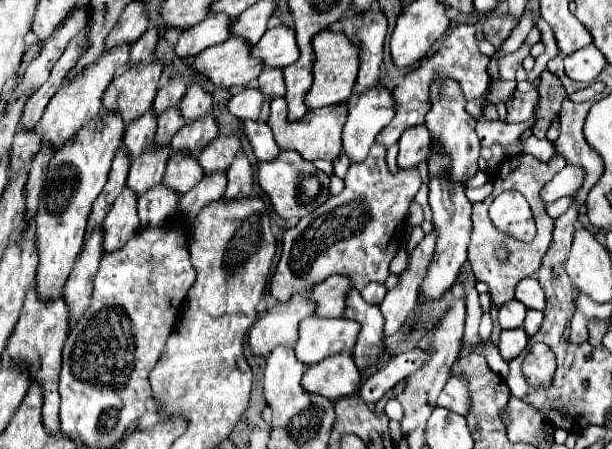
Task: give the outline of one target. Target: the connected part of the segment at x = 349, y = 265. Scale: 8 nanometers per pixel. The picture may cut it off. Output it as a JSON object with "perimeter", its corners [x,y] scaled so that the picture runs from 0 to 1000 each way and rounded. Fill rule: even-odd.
{"perimeter":[[[609,321],[603,347],[567,379],[564,419],[554,437],[538,441],[518,472],[466,512],[459,535],[462,561],[443,615],[440,655],[453,673],[466,673],[492,650],[492,641],[508,641],[541,610],[570,615],[583,646],[603,628],[626,633],[636,615],[636,584],[658,535],[665,468],[685,414],[688,392],[681,374],[639,388],[629,365],[629,330]]]}

